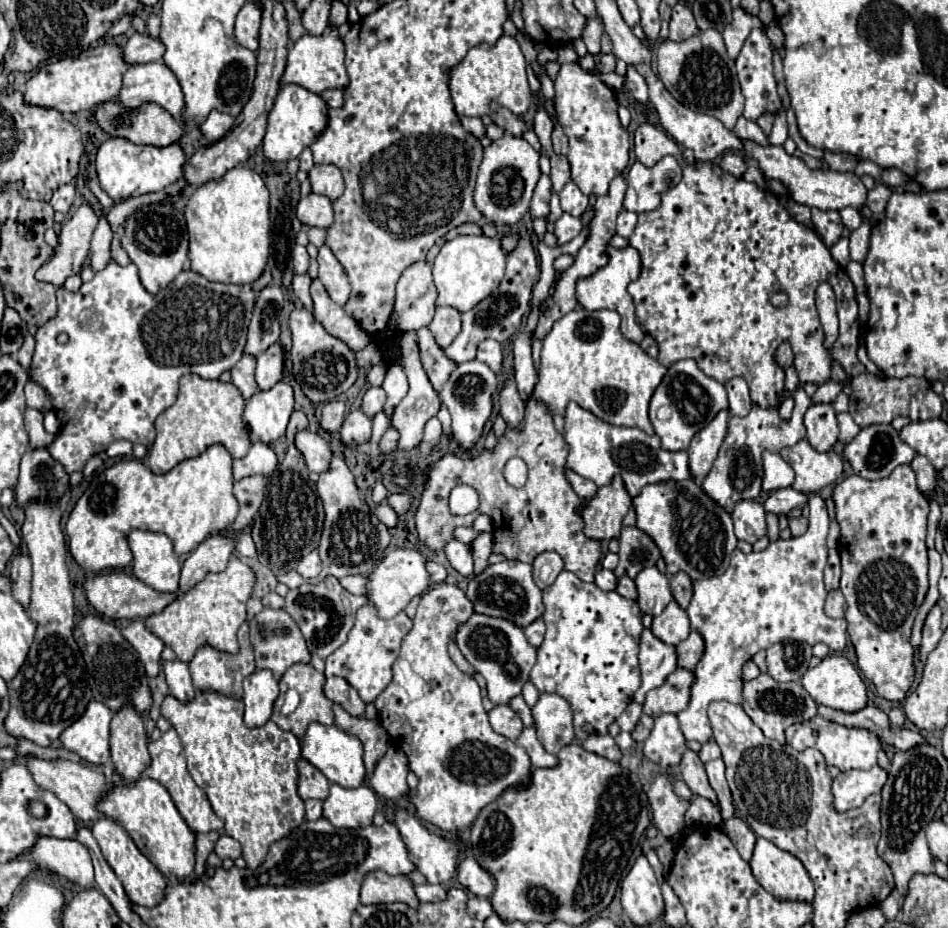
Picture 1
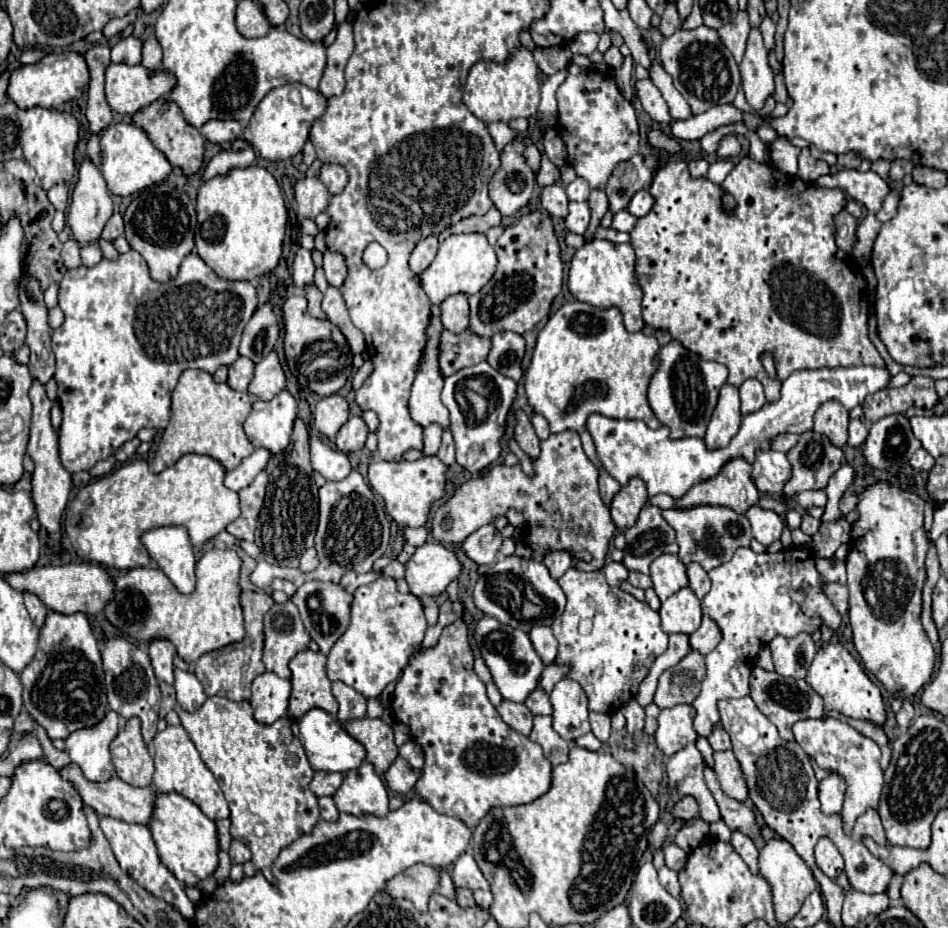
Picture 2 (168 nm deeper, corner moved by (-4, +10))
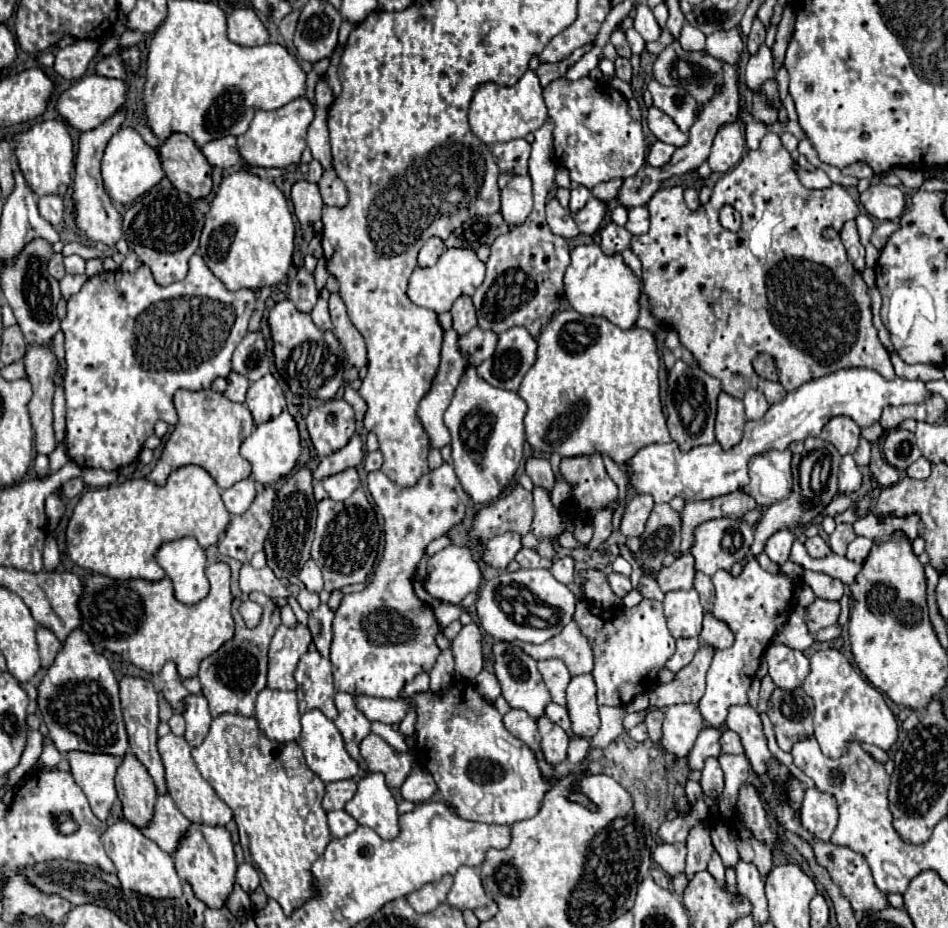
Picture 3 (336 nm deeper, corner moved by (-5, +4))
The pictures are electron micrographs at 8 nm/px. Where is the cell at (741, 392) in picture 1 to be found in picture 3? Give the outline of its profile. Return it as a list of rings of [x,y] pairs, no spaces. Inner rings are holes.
[[[755,389],[745,393],[743,405],[745,405],[745,415],[747,415],[749,421],[751,419],[761,419],[769,409],[769,403],[767,403],[765,395],[761,391],[755,391]]]

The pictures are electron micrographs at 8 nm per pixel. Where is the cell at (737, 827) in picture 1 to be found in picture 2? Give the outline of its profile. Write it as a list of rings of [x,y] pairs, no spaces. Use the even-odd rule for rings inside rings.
[[[736,831],[736,833],[732,833],[732,845],[734,845],[734,851],[746,861],[750,871],[758,873],[758,847],[756,847],[756,843],[750,837]]]

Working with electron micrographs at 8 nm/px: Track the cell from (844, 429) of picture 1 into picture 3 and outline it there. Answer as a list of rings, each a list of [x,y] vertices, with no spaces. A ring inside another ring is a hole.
[[[859,439],[859,447],[857,447],[857,451],[853,453],[853,459],[855,459],[855,463],[859,465],[859,467],[863,467],[863,465],[869,465],[869,461],[871,461],[871,445],[869,445],[869,441],[867,439]]]

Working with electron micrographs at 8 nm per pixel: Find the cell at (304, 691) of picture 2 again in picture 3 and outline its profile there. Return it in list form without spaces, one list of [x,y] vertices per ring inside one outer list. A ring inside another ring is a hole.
[[[307,651],[299,659],[295,681],[301,713],[319,709],[329,719],[337,717],[337,709],[333,703],[333,665],[329,659],[323,659],[317,651]]]

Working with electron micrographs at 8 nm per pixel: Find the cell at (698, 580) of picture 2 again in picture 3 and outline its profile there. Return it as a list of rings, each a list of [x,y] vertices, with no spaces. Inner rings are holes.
[[[697,571],[697,575],[695,575],[695,589],[697,589],[699,597],[701,597],[701,603],[703,603],[705,611],[709,611],[709,607],[711,607],[711,597],[713,597],[713,583],[711,583],[711,579],[709,579],[705,573],[701,573],[701,571]]]

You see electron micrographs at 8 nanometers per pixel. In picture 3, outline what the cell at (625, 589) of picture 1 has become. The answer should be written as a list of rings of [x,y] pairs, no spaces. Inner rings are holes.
[[[641,577],[641,581],[639,581],[639,593],[643,595],[643,597],[647,597],[647,599],[657,599],[657,601],[663,601],[663,591],[659,591],[659,585],[655,583],[655,579],[653,577]]]

